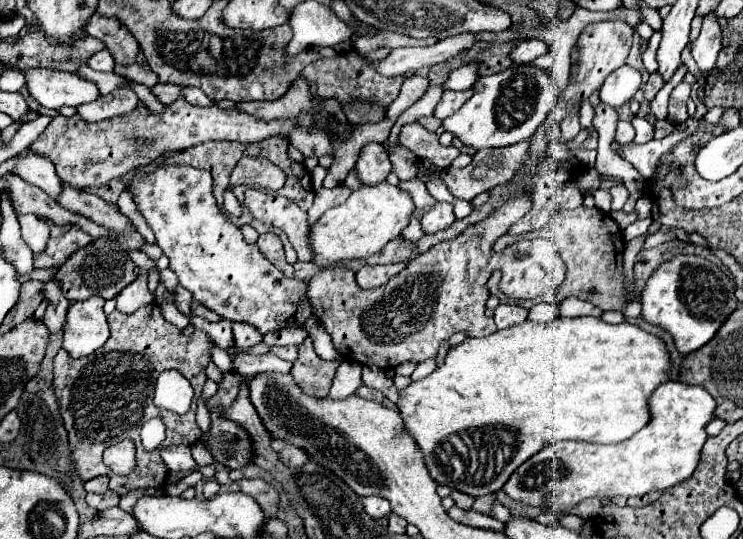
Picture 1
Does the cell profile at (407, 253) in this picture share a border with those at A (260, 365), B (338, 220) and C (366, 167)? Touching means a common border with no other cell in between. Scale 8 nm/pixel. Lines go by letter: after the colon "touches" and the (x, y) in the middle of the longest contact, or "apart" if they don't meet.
A: apart
B: touches (383, 246)
C: apart

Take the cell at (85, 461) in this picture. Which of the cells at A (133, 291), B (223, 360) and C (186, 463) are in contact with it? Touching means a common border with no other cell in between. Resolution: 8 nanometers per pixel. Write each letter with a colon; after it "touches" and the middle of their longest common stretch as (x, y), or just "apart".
A: touches (136, 309)
B: touches (210, 353)
C: touches (177, 445)

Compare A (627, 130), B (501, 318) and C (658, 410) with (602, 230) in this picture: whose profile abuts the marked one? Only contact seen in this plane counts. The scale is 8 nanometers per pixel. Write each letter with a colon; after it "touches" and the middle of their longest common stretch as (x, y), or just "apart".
A: apart
B: touches (521, 305)
C: apart

